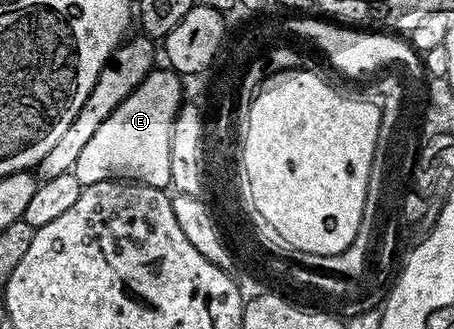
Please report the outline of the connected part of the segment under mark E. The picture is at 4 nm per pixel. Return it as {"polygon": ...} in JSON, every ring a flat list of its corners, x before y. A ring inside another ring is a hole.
{"polygon":[[171,69,163,70,151,70,130,93,130,97,126,97,126,101,122,101,122,105,118,105,118,109,114,109,114,113,110,113,102,125,98,125,74,168,81,188,107,179,145,183,161,189,171,184,170,133,182,106,182,79]]}

